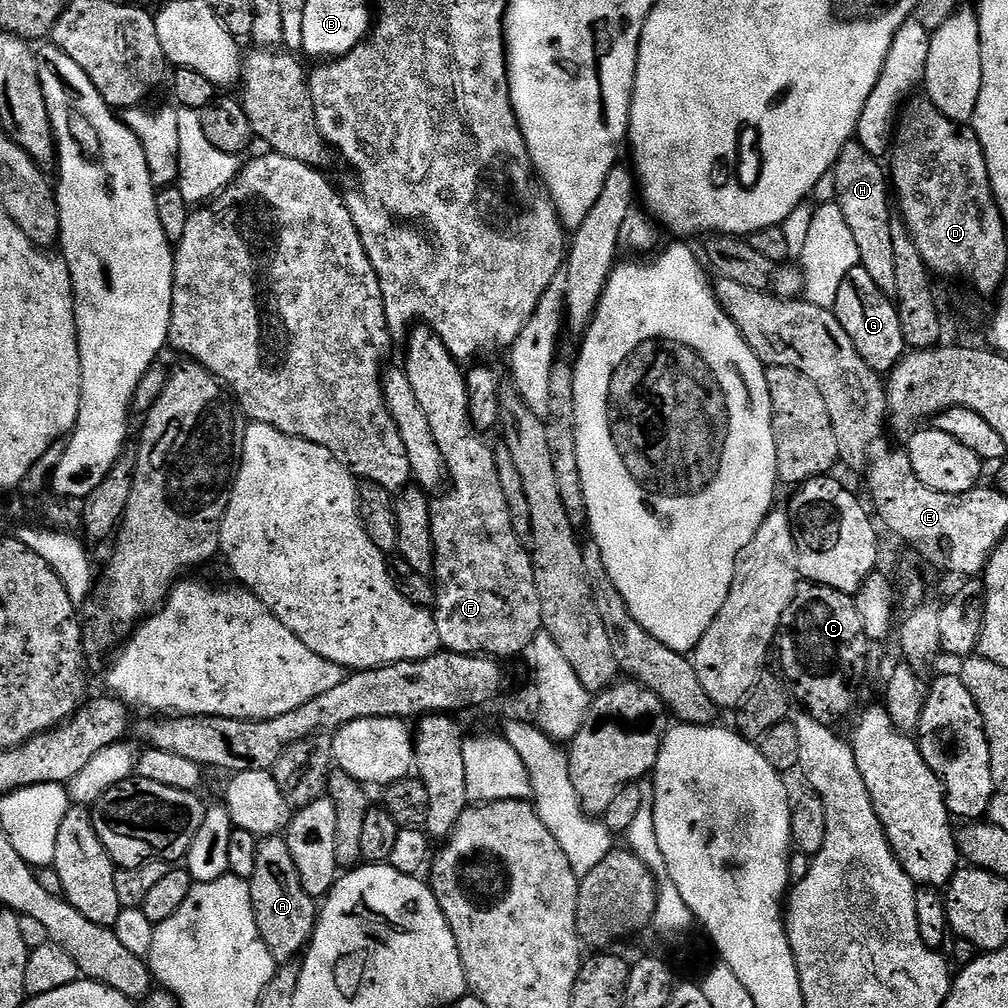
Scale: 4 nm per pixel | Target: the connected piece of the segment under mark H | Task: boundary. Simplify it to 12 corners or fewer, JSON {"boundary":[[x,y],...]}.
{"boundary":[[853,138],[831,179],[863,275],[896,295],[890,176]]}

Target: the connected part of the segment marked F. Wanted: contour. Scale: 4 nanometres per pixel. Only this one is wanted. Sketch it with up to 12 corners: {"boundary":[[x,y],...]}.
{"boundary":[[427,326],[402,367],[447,483],[432,500],[441,649],[527,653],[528,568],[472,425]]}

